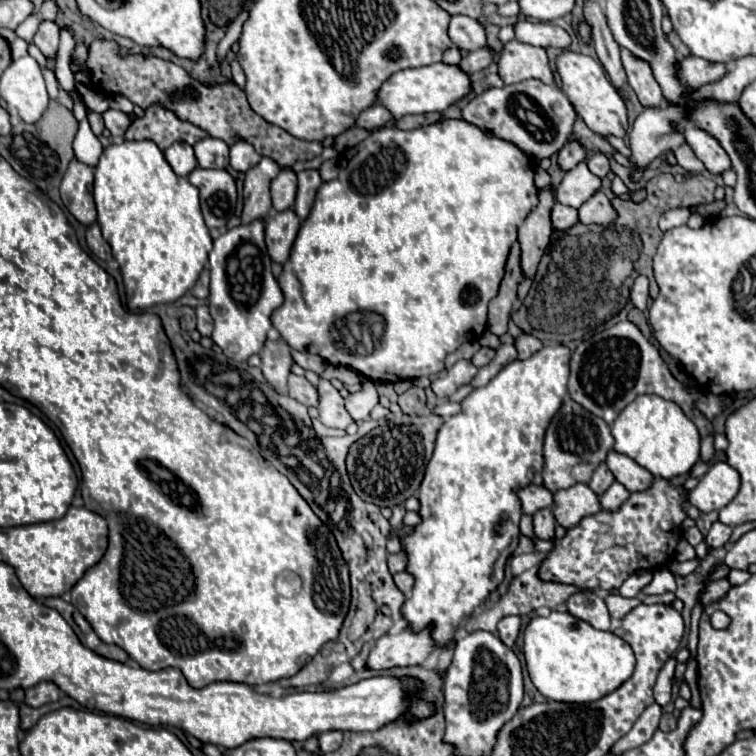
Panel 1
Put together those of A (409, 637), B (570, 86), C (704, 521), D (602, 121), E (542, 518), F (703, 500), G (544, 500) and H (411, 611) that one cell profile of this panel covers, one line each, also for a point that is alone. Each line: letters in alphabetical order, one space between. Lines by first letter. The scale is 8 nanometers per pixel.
A
B D
C
E
F
G
H

